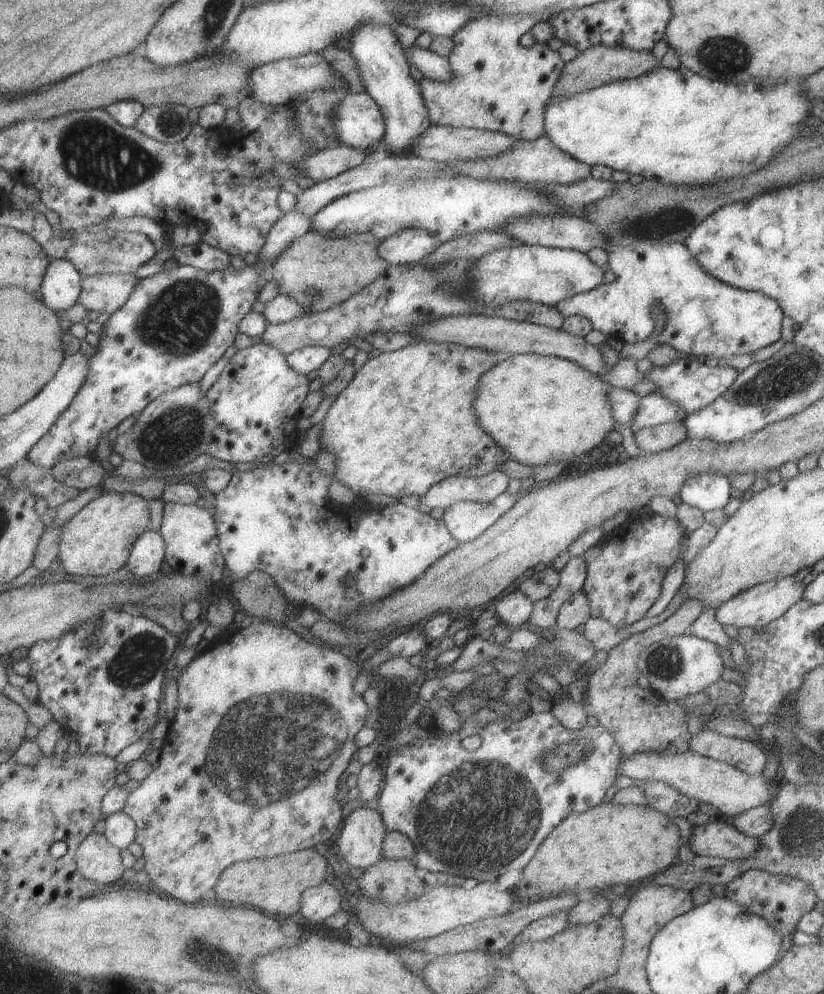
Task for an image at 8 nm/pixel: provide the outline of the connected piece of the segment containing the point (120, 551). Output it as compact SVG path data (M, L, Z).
M101 492L61 527L57 557L63 573L77 576L105 576L128 561L135 539L149 528L147 501L133 493Z

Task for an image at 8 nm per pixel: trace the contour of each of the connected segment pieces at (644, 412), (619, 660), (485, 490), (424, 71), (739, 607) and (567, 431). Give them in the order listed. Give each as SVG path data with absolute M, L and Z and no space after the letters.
M649 393L640 398L638 411L635 413L631 432L643 427L660 425L663 423L681 423L686 417L686 412L674 402L666 399L659 393Z
M685 598L679 608L663 622L633 633L610 648L605 662L597 666L589 677L585 707L589 714L598 720L598 725L612 734L623 757L628 757L634 752L650 750L683 752L688 749L688 742L693 734L687 730L684 708L676 701L661 700L650 688L639 688L636 681L639 673L636 660L641 650L652 642L657 642L663 637L687 634L701 611L701 599Z
M501 470L480 477L447 477L432 484L420 497L423 506L444 509L457 501L491 501L507 488L509 477Z
M413 43L410 48L402 47L409 66L414 66L425 79L434 81L448 81L452 72L448 60L431 52L428 48L420 48Z
M794 576L762 582L739 591L735 596L721 603L714 610L714 618L721 626L732 624L738 629L741 627L761 628L781 616L792 604L801 599L804 588L801 581L795 580Z
M521 353L512 357L505 357L493 368L484 372L478 380L477 400L473 401L473 408L481 428L501 447L504 448L511 459L529 466L544 465L547 463L570 462L574 463L579 455L589 452L592 448L598 448L604 442L613 439L616 420L613 418L608 390L610 384L602 381L598 375L591 374L577 363L569 359L562 359L551 355L538 355L535 353Z

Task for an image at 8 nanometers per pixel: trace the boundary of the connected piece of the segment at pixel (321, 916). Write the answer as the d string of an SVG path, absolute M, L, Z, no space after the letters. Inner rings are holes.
M327 881L301 893L299 914L309 922L321 922L339 909L339 892Z

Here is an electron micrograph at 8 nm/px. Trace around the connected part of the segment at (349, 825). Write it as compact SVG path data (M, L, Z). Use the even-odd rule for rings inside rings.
M356 803L351 813L344 818L344 827L336 838L336 851L341 858L353 868L369 868L381 859L382 840L387 832L378 811L367 807L366 804Z

